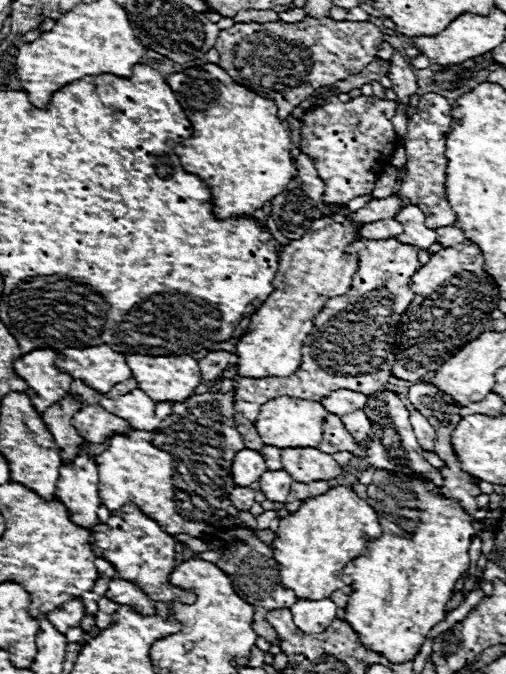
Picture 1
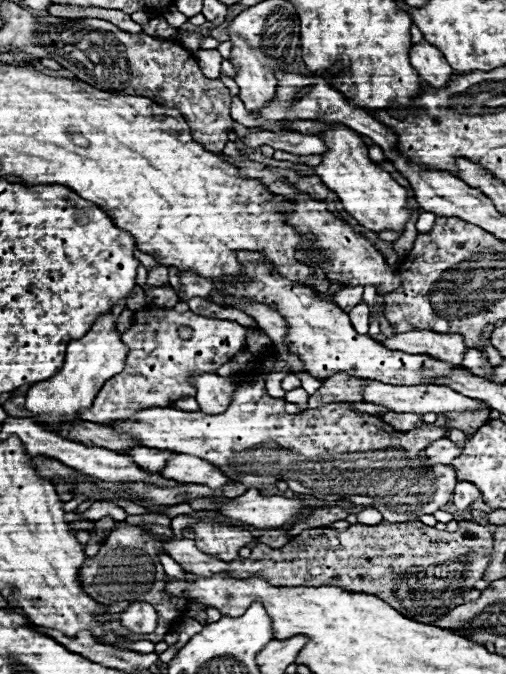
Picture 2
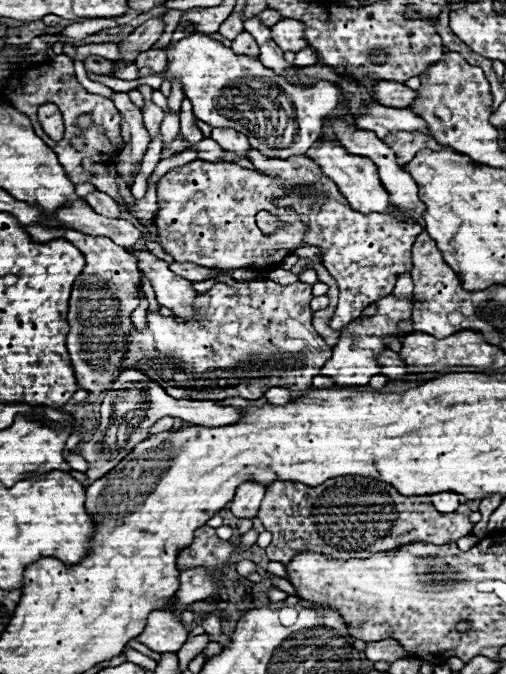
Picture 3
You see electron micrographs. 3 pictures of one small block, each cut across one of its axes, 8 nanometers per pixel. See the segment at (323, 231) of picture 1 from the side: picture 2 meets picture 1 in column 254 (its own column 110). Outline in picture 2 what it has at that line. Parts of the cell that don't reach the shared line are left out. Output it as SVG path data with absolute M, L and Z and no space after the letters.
M112 314L100 316L92 324L92 328L88 330L86 336L82 336L80 340L68 342L64 366L60 368L60 372L56 372L56 376L52 376L52 378L48 378L40 384L30 386L30 390L26 394L26 408L38 420L42 420L40 424L46 430L58 430L64 424L64 416L78 418L78 412L82 408L92 406L92 402L94 402L98 390L102 388L102 384L106 380L110 380L112 376L120 374L120 370L124 368L128 348L120 340L116 322L118 322L118 318L112 316Z

